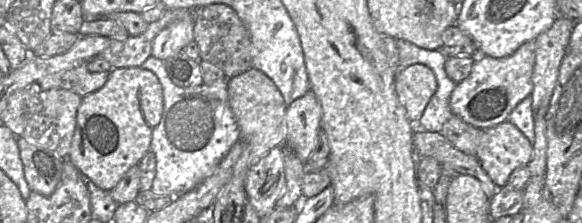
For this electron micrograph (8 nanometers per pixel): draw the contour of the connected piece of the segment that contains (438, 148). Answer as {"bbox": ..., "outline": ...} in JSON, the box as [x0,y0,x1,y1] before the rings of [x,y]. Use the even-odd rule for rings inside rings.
{"bbox":[412,128,498,199],"outline":[[[416,128],[412,141],[417,158],[433,157],[441,165],[442,171],[475,177],[489,199],[497,192],[498,188],[477,157],[456,149],[442,134]]]}

